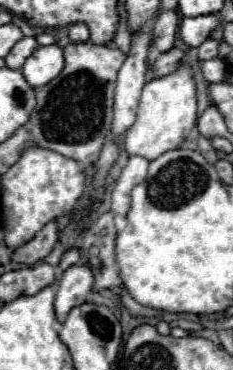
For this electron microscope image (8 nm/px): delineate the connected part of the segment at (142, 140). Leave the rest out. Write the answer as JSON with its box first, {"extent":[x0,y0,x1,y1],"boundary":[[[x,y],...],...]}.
{"extent":[124,60,198,160],"boundary":[[[182,60],[178,62],[178,68],[172,74],[144,84],[140,106],[138,106],[138,118],[124,136],[124,150],[130,156],[136,154],[146,160],[154,160],[164,152],[178,148],[196,126],[196,118],[198,118],[196,82],[188,62]]]}

